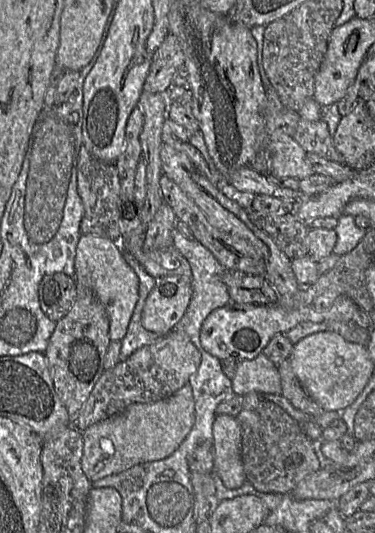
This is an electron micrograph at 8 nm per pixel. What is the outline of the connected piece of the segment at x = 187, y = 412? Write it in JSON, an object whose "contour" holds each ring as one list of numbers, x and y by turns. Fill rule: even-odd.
{"contour":[[187,384,171,396,152,403,134,403,123,412,96,422,82,431,82,470,91,482,120,473,140,463,170,456,195,422,192,388]]}

